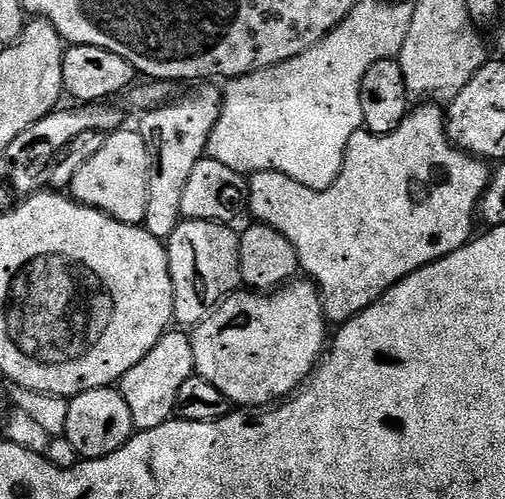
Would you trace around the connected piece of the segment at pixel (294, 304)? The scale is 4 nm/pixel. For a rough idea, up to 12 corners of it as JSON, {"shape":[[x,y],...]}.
{"shape":[[309,280],[235,292],[190,334],[238,408],[309,378],[328,323]]}

